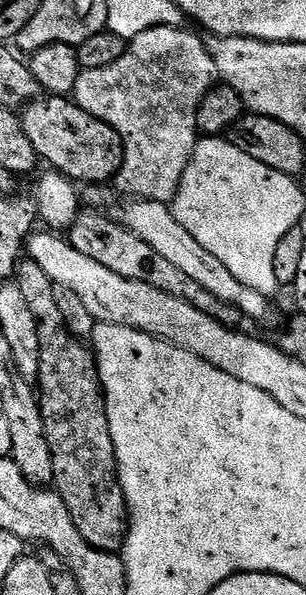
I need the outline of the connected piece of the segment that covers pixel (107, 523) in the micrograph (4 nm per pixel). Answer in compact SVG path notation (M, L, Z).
M26 257L16 268L16 286L24 293L24 302L38 326L38 377L36 390L38 404L44 417L44 433L48 437L48 449L52 449L52 469L54 470L53 490L64 501L72 525L80 529L80 537L101 551L121 552L130 532L130 510L126 508L126 498L122 492L124 486L118 479L118 462L114 452L112 433L108 425L106 412L106 395L102 392L102 378L98 372L98 360L91 348L67 329L64 317L60 317L60 305L56 305L54 292L56 285L32 261Z

